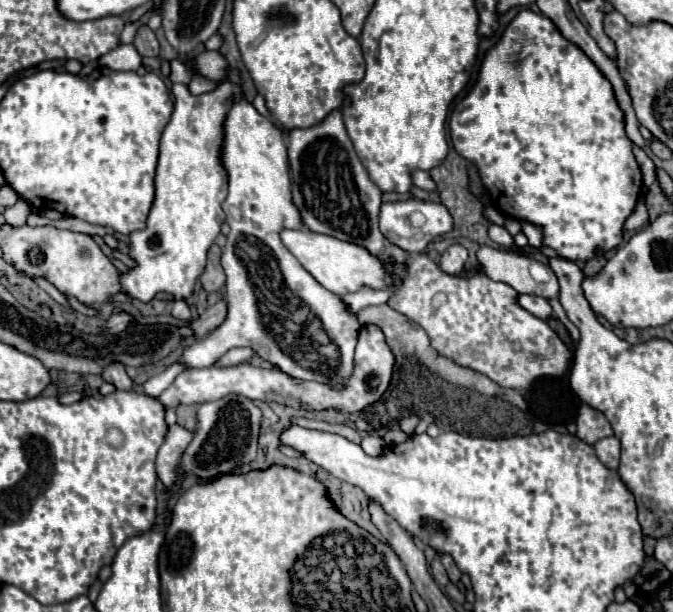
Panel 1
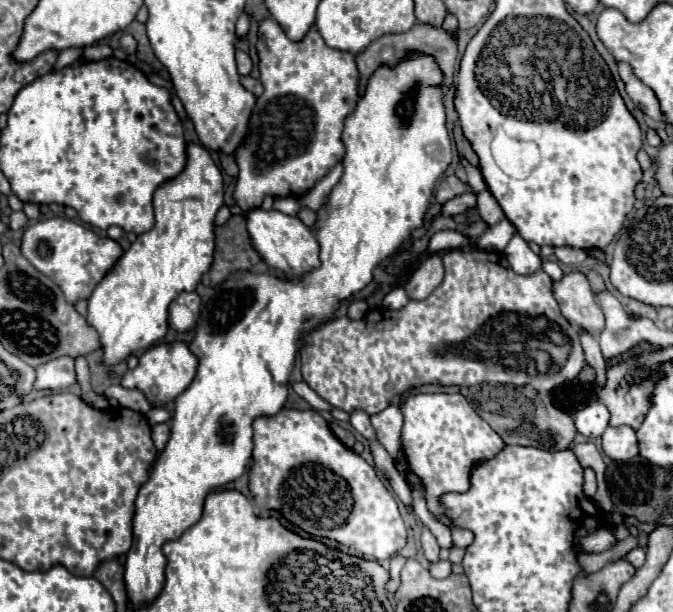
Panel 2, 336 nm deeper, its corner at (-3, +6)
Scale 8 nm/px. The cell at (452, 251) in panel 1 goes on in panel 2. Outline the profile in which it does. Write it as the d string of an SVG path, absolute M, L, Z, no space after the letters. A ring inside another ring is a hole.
M430 256L420 264L420 268L406 282L406 294L410 300L424 300L432 294L432 290L442 282L444 266L438 256Z

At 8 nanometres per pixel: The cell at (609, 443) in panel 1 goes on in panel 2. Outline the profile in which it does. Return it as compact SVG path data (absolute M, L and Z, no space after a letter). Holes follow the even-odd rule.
M608 426L602 434L602 448L612 460L632 460L638 454L636 432L628 426Z

